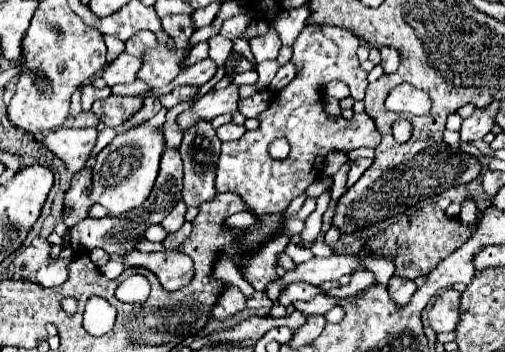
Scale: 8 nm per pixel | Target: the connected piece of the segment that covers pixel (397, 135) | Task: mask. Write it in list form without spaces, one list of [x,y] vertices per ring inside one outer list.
[[[397,120],[393,123],[392,132],[395,140],[405,143],[411,136],[411,122],[409,120]]]

